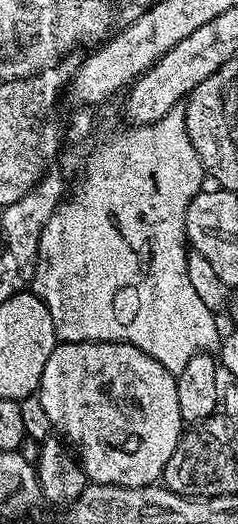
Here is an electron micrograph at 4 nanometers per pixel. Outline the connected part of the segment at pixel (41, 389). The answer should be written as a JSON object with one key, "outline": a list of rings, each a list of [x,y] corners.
{"outline":[[[124,341],[56,344],[55,353],[49,355],[49,363],[41,371],[37,395],[52,430],[70,442],[88,482],[97,485],[156,484],[185,428],[178,407],[176,374]]]}

